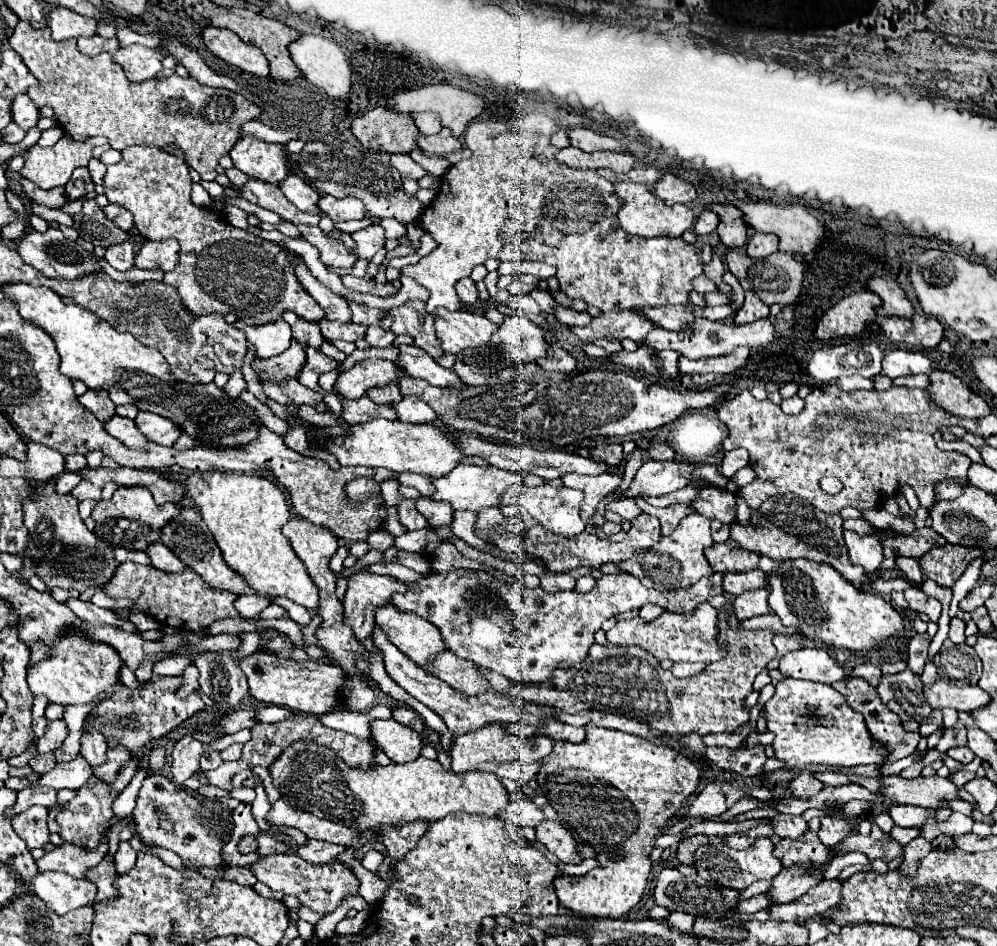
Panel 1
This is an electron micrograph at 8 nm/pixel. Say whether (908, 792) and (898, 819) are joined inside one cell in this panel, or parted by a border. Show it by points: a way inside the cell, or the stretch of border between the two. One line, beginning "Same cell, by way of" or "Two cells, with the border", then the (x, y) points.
Two cells, with the border (889, 803), (912, 805), (920, 808), (929, 808), (933, 811)

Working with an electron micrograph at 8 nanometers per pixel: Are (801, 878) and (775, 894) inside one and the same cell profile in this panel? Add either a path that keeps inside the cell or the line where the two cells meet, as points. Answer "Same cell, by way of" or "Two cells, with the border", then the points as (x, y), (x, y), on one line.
Same cell, by way of (788, 888)

